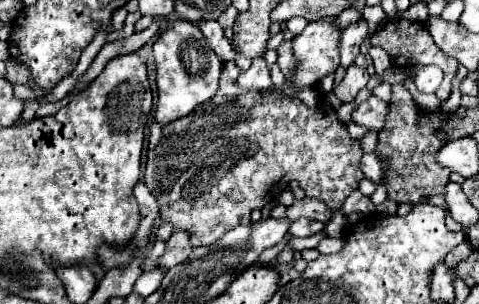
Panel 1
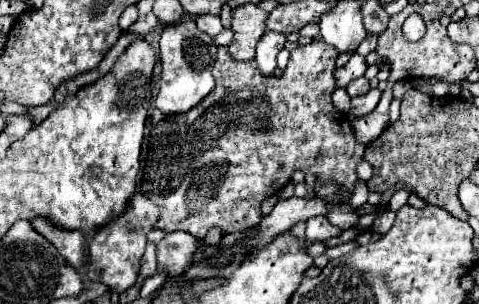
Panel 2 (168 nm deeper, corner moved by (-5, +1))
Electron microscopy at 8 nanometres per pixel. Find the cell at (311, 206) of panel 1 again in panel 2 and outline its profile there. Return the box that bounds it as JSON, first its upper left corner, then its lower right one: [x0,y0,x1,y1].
[326,204,358,230]

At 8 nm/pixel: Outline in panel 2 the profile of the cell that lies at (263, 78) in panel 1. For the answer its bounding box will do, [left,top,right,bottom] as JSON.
[256,30,286,76]

